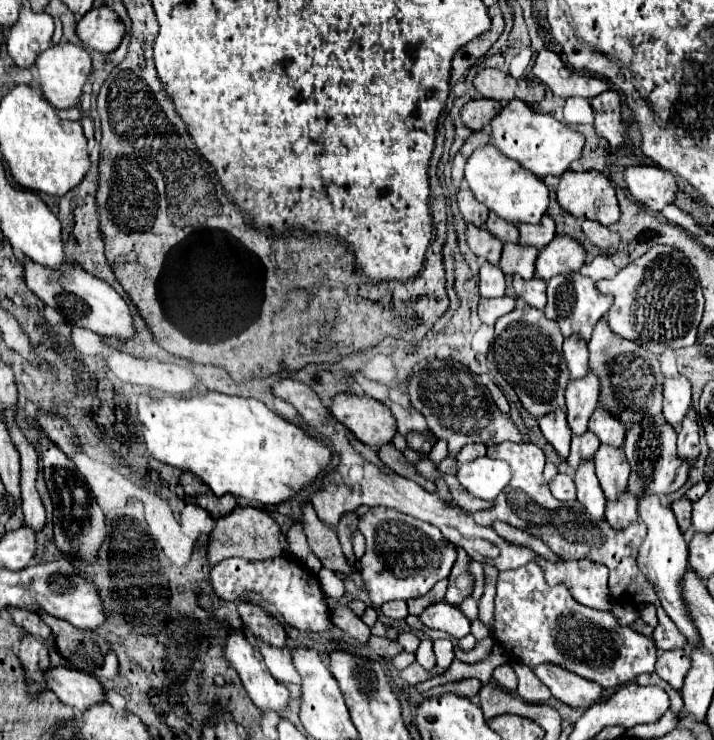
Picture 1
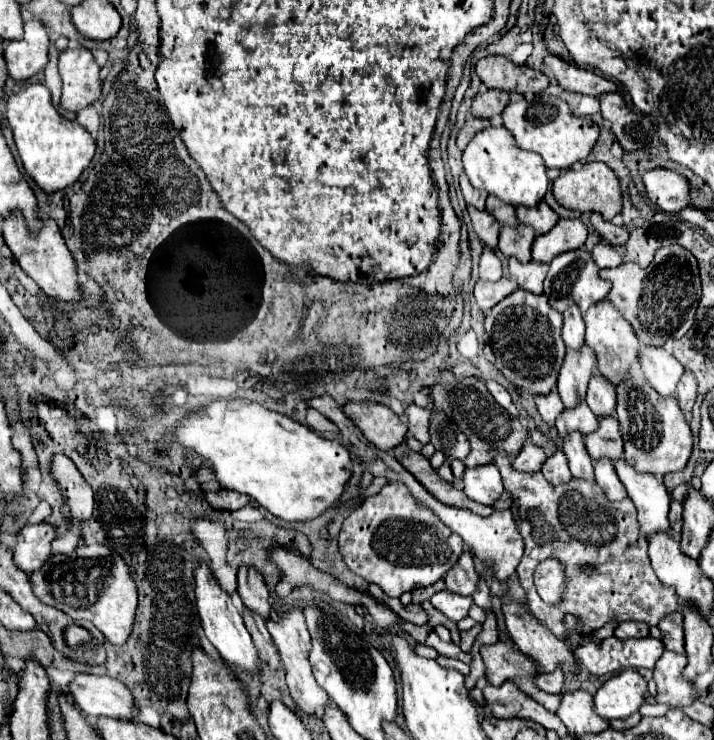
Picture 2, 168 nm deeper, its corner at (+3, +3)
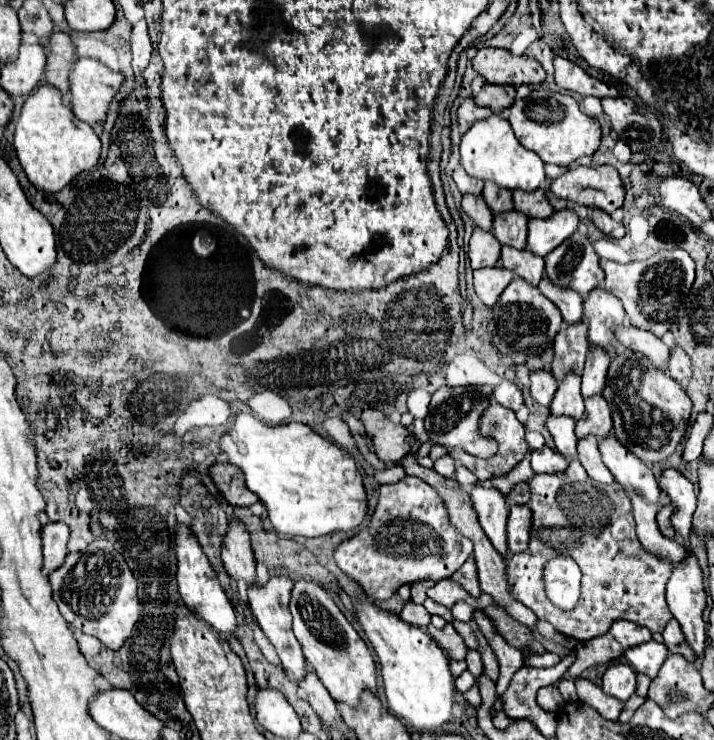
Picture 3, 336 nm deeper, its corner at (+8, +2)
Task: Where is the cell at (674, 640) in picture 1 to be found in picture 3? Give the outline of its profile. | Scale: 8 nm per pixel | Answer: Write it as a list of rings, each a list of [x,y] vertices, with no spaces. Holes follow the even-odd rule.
[[[676,619],[668,621],[666,629],[662,631],[662,637],[664,637],[664,645],[668,647],[670,653],[680,653],[682,657],[686,657],[688,661],[694,661],[692,657],[692,649],[688,649],[686,641],[684,641],[684,635],[680,633],[680,625]]]

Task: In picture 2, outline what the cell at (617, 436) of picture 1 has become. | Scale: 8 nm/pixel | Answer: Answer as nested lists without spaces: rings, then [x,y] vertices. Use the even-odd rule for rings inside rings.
[[[593,374],[585,402],[589,404],[595,416],[613,414],[615,412],[615,386],[609,384],[609,380],[605,380],[601,374]]]

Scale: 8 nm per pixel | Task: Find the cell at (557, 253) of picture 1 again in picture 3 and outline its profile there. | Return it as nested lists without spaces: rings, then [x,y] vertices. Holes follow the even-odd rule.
[[[572,209],[554,211],[548,219],[530,219],[528,251],[538,257],[546,257],[576,231],[578,221],[580,219]]]

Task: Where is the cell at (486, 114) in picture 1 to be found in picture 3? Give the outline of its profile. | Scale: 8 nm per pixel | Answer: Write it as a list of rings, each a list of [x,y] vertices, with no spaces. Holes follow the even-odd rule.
[[[486,83],[482,87],[482,91],[474,97],[476,105],[482,105],[482,107],[488,107],[492,109],[494,113],[502,113],[506,111],[512,101],[514,101],[514,87],[510,85],[490,85]]]

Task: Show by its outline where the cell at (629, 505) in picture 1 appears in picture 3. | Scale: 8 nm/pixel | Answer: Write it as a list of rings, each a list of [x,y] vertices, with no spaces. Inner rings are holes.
[[[586,437],[584,441],[578,441],[578,461],[582,461],[584,469],[588,471],[588,475],[594,481],[598,481],[602,485],[612,485],[614,483],[612,473],[608,473],[606,465],[600,459],[596,437]]]

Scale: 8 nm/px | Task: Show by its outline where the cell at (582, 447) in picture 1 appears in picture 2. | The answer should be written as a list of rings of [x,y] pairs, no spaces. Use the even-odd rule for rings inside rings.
[[[577,404],[577,408],[565,408],[561,412],[561,418],[555,420],[555,428],[561,438],[565,438],[569,432],[579,430],[581,434],[595,432],[597,430],[597,416],[589,412],[587,404]]]

